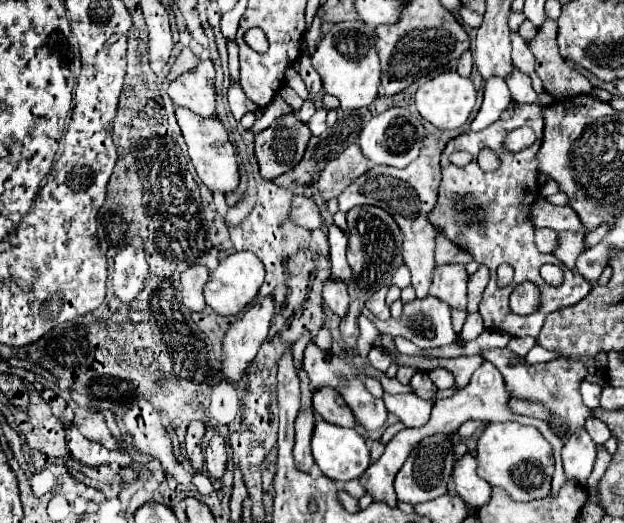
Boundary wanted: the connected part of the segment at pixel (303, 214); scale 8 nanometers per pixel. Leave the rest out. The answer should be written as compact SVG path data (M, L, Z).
M304 195L294 197L292 219L294 219L298 225L306 227L306 229L316 229L316 227L322 225L320 207L318 207L312 199L308 199L308 197L304 197Z

